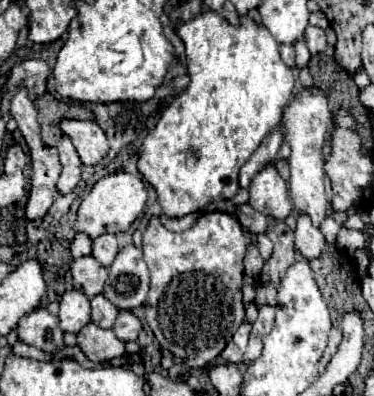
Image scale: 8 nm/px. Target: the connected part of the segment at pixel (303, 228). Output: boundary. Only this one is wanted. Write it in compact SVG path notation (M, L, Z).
M298 215L298 225L296 225L296 241L294 241L294 247L296 251L302 253L302 257L306 257L308 261L310 259L316 259L320 257L322 249L324 249L326 241L324 241L324 235L320 233L318 227L312 225L310 217L308 215Z

